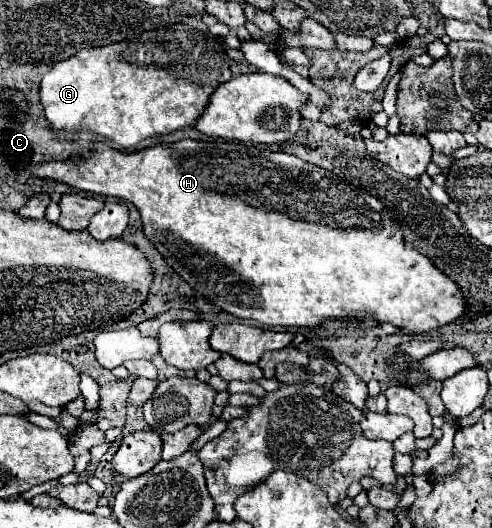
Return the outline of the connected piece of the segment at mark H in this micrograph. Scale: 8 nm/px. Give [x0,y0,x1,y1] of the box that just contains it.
[34,126,468,332]

